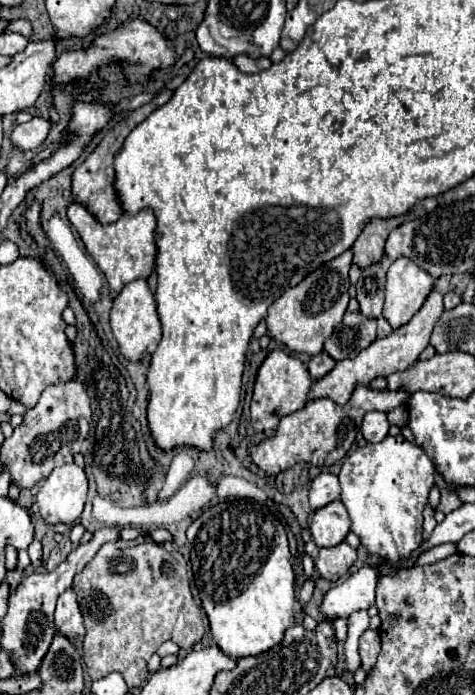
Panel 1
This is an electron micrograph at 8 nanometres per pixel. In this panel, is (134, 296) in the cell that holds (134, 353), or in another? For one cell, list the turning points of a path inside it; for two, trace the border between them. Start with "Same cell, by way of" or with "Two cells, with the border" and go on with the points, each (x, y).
Same cell, by way of (126, 341), (124, 325)

